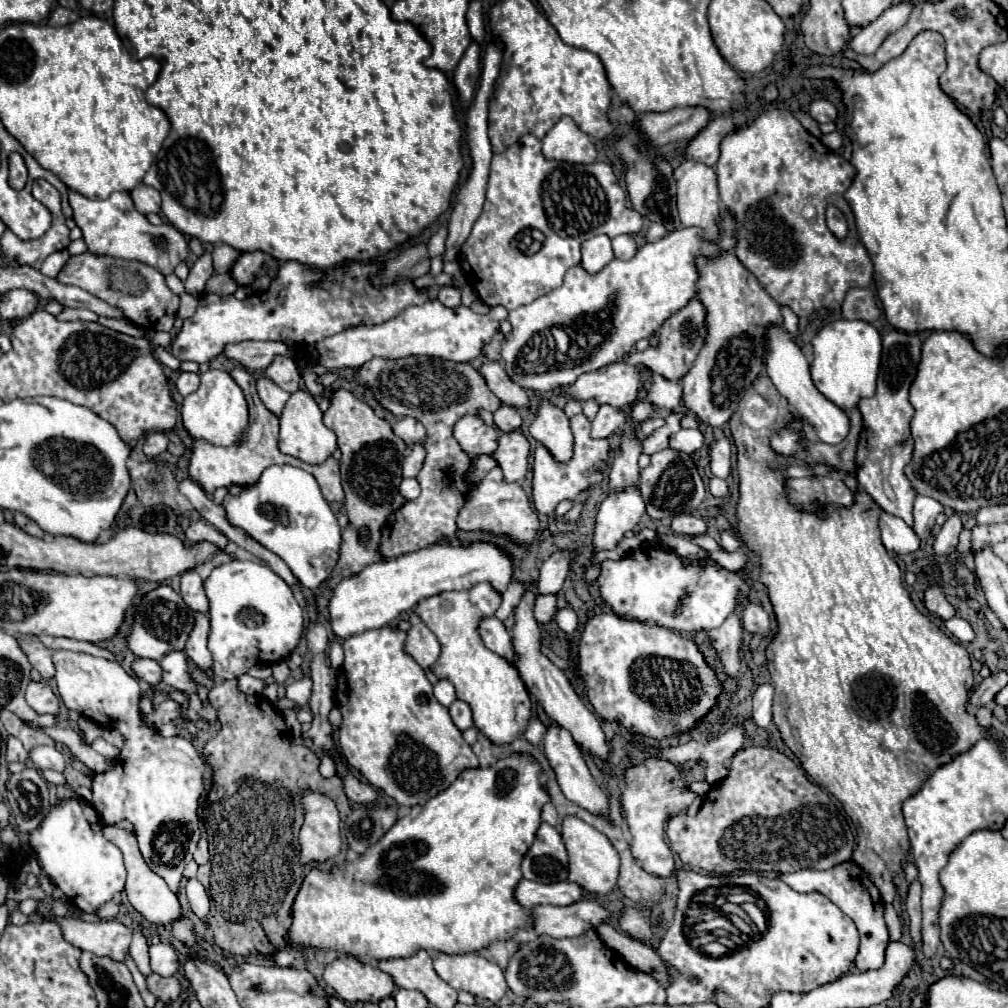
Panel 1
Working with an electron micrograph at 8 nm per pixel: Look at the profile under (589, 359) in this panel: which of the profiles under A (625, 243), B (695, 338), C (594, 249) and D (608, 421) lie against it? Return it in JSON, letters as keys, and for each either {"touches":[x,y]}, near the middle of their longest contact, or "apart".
{"A":{"touches":[630,258]},"B":{"touches":[674,313]},"C":{"touches":[595,273]},"D":"apart"}

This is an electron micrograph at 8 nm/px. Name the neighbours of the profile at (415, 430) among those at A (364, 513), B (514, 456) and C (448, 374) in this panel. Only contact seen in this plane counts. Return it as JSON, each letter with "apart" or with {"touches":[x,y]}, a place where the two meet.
{"A":{"touches":[400,437]},"B":"apart","C":{"touches":[420,423]}}

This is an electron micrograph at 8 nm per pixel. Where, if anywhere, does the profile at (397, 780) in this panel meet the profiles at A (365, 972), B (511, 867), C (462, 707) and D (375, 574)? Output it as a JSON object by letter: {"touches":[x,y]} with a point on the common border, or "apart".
{"A":"apart","B":{"touches":[444,789]},"C":{"touches":[452,720]},"D":{"touches":[367,629]}}

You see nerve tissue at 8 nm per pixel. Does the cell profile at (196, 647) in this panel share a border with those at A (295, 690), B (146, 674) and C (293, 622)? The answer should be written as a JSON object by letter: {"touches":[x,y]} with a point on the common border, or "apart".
{"A":"apart","B":"apart","C":{"touches":[207,642]}}

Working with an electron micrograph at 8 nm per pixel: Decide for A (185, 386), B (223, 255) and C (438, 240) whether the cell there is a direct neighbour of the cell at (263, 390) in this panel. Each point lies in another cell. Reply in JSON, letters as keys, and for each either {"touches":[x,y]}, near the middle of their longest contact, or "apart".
{"A":"apart","B":"apart","C":"apart"}

